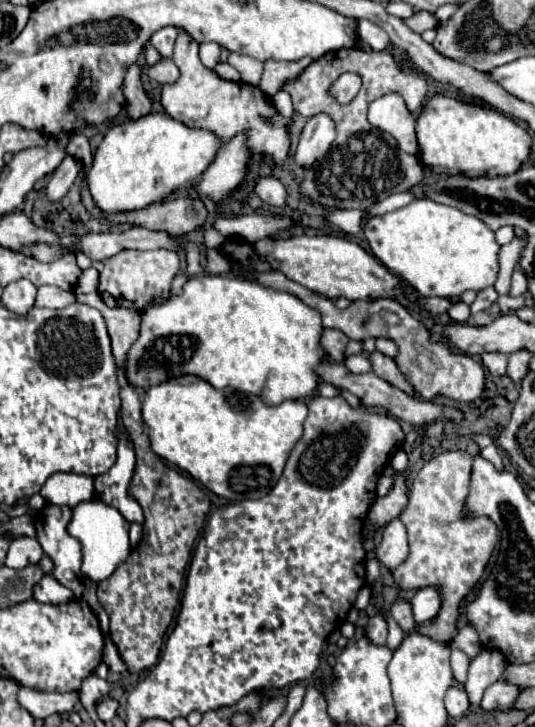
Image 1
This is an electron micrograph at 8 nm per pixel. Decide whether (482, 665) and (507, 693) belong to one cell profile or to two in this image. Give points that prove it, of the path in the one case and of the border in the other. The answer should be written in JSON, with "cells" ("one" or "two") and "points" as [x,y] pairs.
{"cells":"two","points":[[480,705],[483,699],[484,691],[489,686],[491,686],[491,684],[494,684],[495,682],[497,682],[497,680],[502,679]]}

